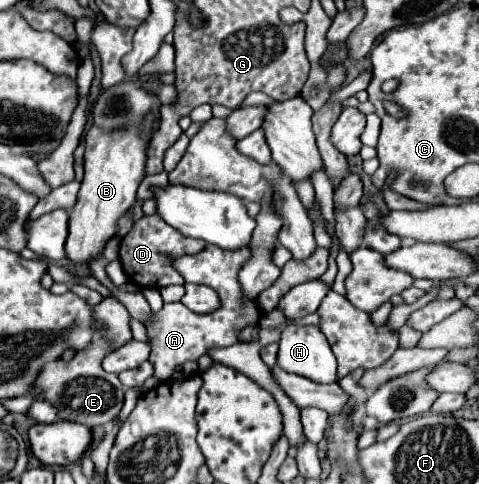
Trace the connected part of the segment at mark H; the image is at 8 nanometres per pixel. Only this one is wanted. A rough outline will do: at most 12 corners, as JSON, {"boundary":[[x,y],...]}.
{"boundary":[[287,327],[277,365],[315,383],[335,381],[319,327]]}

